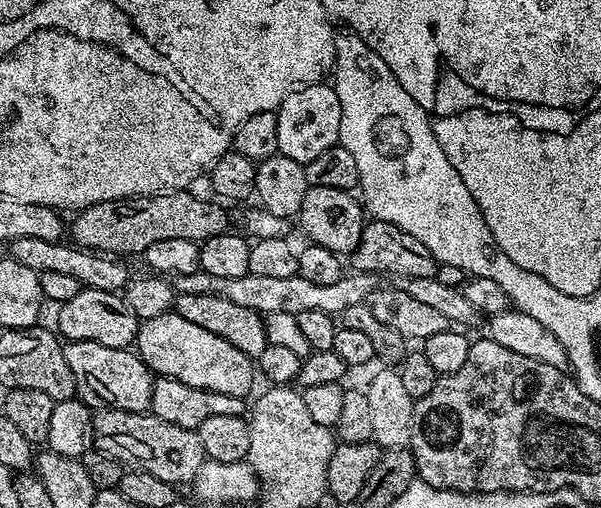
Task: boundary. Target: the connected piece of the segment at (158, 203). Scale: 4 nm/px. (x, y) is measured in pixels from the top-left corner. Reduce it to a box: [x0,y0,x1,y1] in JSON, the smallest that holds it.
[72,191,228,255]

